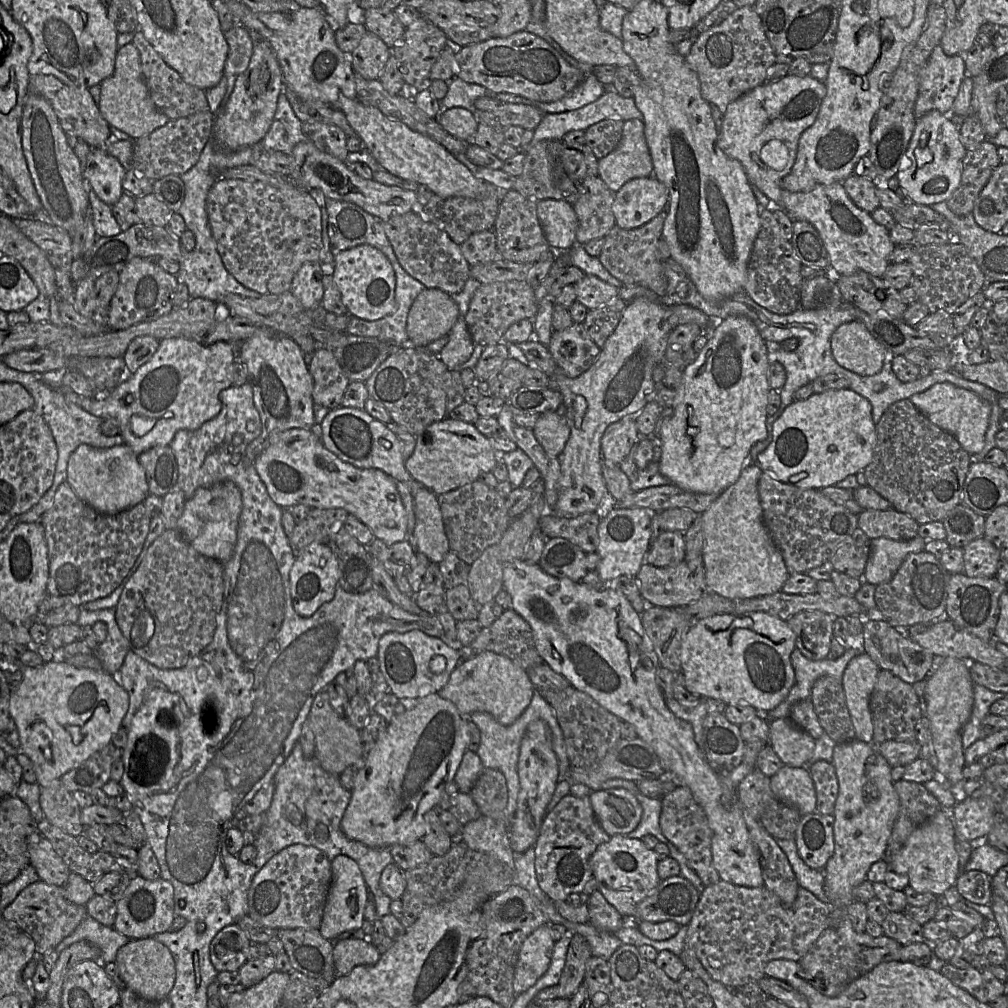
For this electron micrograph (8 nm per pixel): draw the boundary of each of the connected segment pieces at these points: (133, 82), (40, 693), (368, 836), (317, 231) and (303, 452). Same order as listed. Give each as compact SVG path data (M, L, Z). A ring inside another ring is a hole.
M128 43L117 50L113 74L100 83L99 110L105 120L128 135L138 139L164 126L170 118L154 105L144 81L138 49Z
M55 659L50 662L45 662L39 667L28 667L19 663L18 661L11 661L13 665L19 666L23 673L23 680L19 686L11 693L9 703L9 714L15 726L18 730L20 737L20 749L19 751L26 754L33 763L34 772L36 774L37 783L41 788L49 787L52 783L56 782L69 770L79 766L92 754L106 746L111 742L113 736L116 734L118 729L122 726L123 718L125 717L129 707L129 696L126 690L119 684L117 675L111 675L105 671L98 671L89 668L77 668L66 663L62 659Z
M438 693L400 700L406 710L388 722L384 733L364 760L356 763L359 772L341 820L341 829L347 837L373 848L410 845L422 839L426 832L425 814L435 808L446 787L454 780L469 743L467 717Z
M219 178L206 202L209 224L225 268L244 287L261 295L289 292L293 278L308 261L320 262L322 212L309 191L299 186L275 187L261 181Z
M293 428L273 433L266 448L256 458L254 465L268 494L282 509L289 509L297 504L321 509L342 508L364 523L375 538L388 545L408 539L408 518L396 482L379 469L357 468L344 462L325 448L320 437L311 429Z

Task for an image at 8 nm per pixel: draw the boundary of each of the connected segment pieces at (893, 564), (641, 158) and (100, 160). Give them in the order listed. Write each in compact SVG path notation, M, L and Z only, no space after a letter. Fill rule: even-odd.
M920 536L908 541L884 537L872 539L864 572L865 581L875 586L889 581L908 555L925 551L925 544L926 539Z
M629 119L624 122L619 144L611 153L598 160L598 171L599 176L614 193L629 180L653 176L653 162L641 120Z
M92 148L83 167L83 177L89 180L97 196L112 206L124 192L122 181L126 171L105 149Z

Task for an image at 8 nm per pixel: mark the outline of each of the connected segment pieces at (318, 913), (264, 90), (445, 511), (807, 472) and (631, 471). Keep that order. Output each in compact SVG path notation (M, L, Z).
M290 845L254 876L248 893L249 915L265 927L319 929L332 881L331 860L321 850Z
M265 39L256 40L247 69L237 77L229 100L215 115L214 143L238 150L261 142L271 127L283 88L283 73L276 54Z
M479 479L444 494L437 495L450 550L471 565L483 551L499 542L507 531L511 518L506 498Z
M850 388L814 393L808 399L792 402L773 423L772 440L758 454L758 466L778 480L803 489L834 486L849 475L863 471L871 462L876 444L876 424L871 403Z
M648 436L655 442L655 450L652 461L645 468L639 468L635 463L637 443L634 444L628 456L619 465L621 470L628 476L633 492L653 486L670 484L671 481L660 471L661 447L657 445L658 439Z

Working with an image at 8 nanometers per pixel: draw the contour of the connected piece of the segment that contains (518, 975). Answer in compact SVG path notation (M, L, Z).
M546 925L537 928L524 940L513 981L517 996L531 988L548 970L554 944L555 941Z

